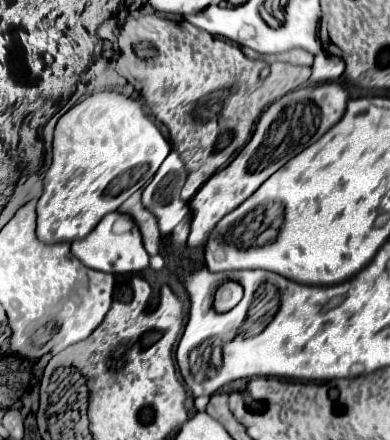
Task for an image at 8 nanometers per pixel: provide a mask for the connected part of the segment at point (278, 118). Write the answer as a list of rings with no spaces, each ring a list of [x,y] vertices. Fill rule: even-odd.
[[[336,83],[302,87],[274,101],[262,113],[248,145],[236,155],[236,159],[228,167],[214,173],[190,199],[192,219],[190,219],[188,247],[206,249],[214,225],[218,225],[218,221],[226,213],[242,205],[242,201],[246,201],[272,173],[276,173],[282,165],[286,165],[292,157],[296,157],[308,145],[318,141],[332,125],[336,125],[346,111],[346,101],[348,93]]]

